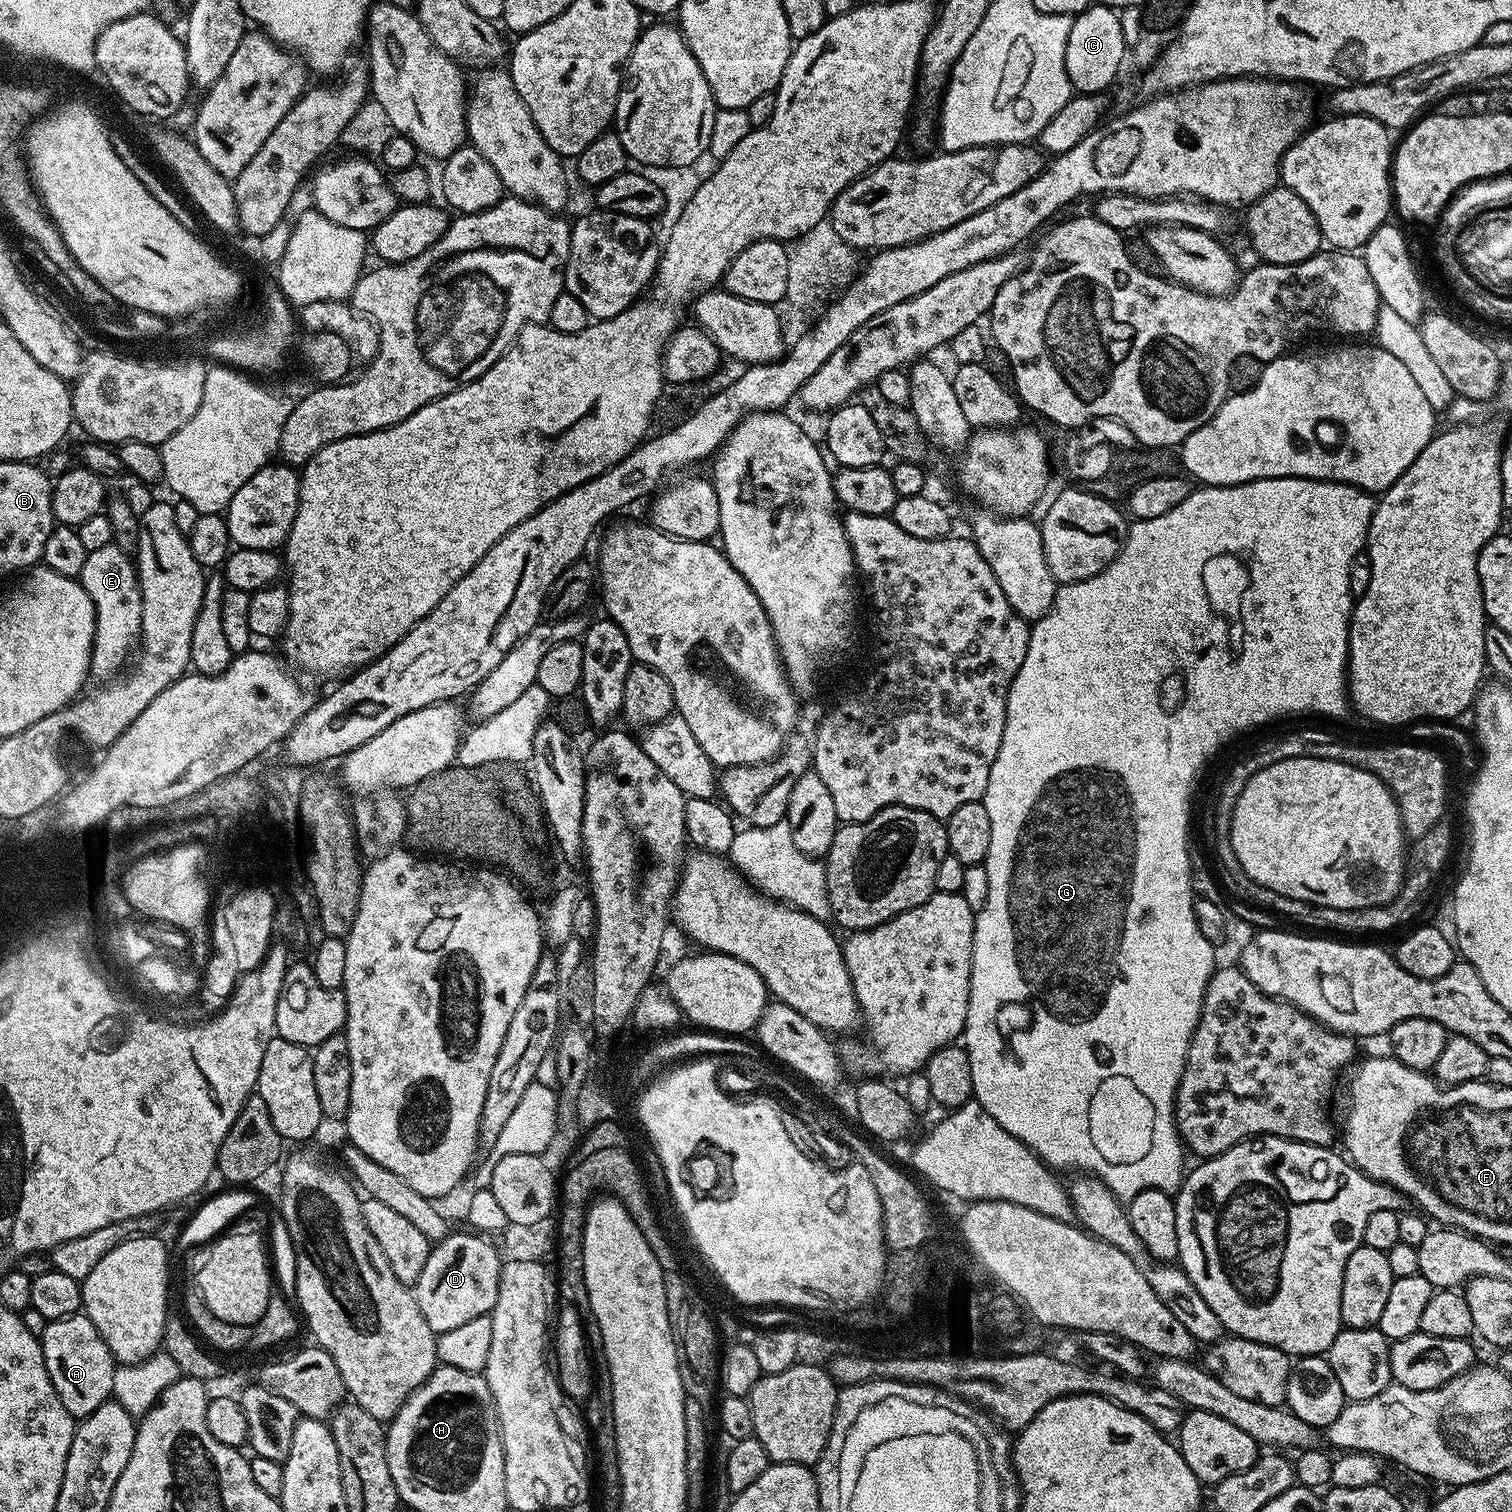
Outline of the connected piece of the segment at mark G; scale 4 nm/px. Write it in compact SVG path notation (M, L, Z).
M1266 478L1245 484L1235 484L1225 488L1200 486L1189 494L1185 500L1178 502L1174 510L1166 510L1166 514L1158 514L1158 518L1149 520L1133 519L1128 526L1128 536L1120 547L1120 553L1110 562L1106 570L1094 574L1094 578L1086 578L1082 582L1061 584L1057 587L1052 609L1031 625L1026 646L1026 658L1022 658L1022 666L1018 674L1014 674L1014 682L1008 691L1006 702L1006 726L1002 730L1002 746L998 746L998 758L994 758L994 766L990 766L990 782L986 782L986 794L982 803L986 806L986 814L990 814L990 850L986 854L983 865L986 878L990 878L990 894L986 894L986 906L976 912L974 926L974 942L972 943L972 977L970 978L970 1002L966 1010L966 1022L962 1033L962 1047L970 1058L970 1078L972 1079L972 1095L975 1103L981 1104L1014 1138L1021 1140L1030 1151L1036 1153L1049 1168L1076 1168L1077 1173L1097 1176L1121 1202L1132 1200L1142 1190L1157 1188L1169 1194L1179 1189L1185 1175L1184 1156L1186 1149L1176 1130L1176 1091L1184 1073L1184 1063L1188 1057L1188 1047L1192 1041L1194 1030L1200 1021L1200 1011L1204 1005L1206 986L1212 973L1218 967L1217 949L1198 930L1196 915L1192 909L1194 895L1191 888L1194 860L1188 853L1188 827L1192 824L1192 787L1204 768L1204 763L1223 746L1227 740L1235 738L1239 732L1247 728L1256 728L1267 720L1276 720L1279 716L1288 716L1291 712L1317 712L1320 716L1340 716L1349 711L1348 694L1348 622L1352 618L1354 597L1350 590L1350 566L1360 552L1365 551L1368 542L1368 531L1372 515L1376 509L1377 497L1361 492L1353 484L1333 484L1330 480L1307 480L1306 478Z

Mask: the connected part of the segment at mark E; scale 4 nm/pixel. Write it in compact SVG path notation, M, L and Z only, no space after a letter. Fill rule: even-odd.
M114 542L88 553L78 579L86 594L90 594L90 602L94 602L96 615L90 672L93 677L97 676L98 681L107 682L129 663L140 639L142 626L140 579L136 577L133 557L123 552ZM120 667L122 668L119 670Z

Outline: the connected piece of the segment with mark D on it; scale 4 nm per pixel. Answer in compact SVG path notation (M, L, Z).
M453 1231L445 1240L437 1240L431 1245L426 1266L422 1266L422 1274L414 1285L418 1310L422 1310L426 1326L437 1334L455 1330L473 1318L489 1315L494 1302L498 1302L501 1253L496 1244L495 1248L488 1241L491 1239L463 1231Z

